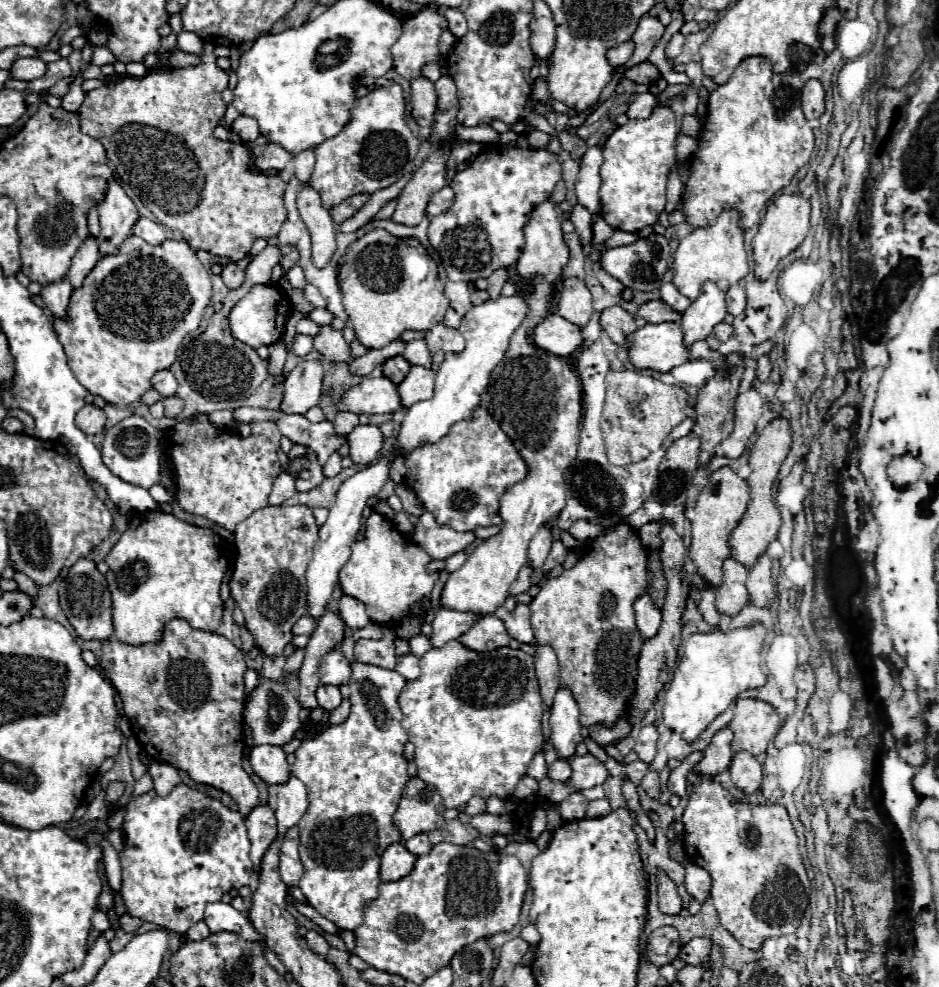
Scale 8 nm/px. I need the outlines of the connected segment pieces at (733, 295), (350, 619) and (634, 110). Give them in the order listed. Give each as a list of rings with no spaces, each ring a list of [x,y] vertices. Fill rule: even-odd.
[[[730,286],[726,292],[726,304],[728,304],[728,312],[732,316],[742,314],[746,308],[746,292],[740,286]]]
[[[342,594],[342,598],[338,600],[338,614],[346,622],[346,626],[352,630],[364,628],[366,624],[370,624],[370,618],[366,614],[364,604],[352,596],[346,596],[346,594]]]
[[[644,92],[644,94],[638,94],[636,100],[628,106],[626,116],[628,118],[648,118],[656,106],[658,106],[658,96],[652,92]]]

